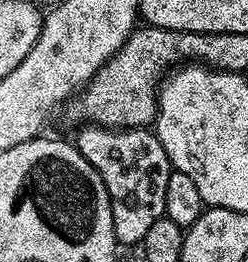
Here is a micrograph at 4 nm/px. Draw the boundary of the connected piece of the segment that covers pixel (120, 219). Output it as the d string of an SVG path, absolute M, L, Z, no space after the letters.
M81 126L74 138L74 146L90 161L90 165L100 174L106 185L108 200L114 217L114 233L117 244L143 244L154 221L165 218L166 181L173 173L172 162L162 149L162 141L151 130L142 127L97 127Z

